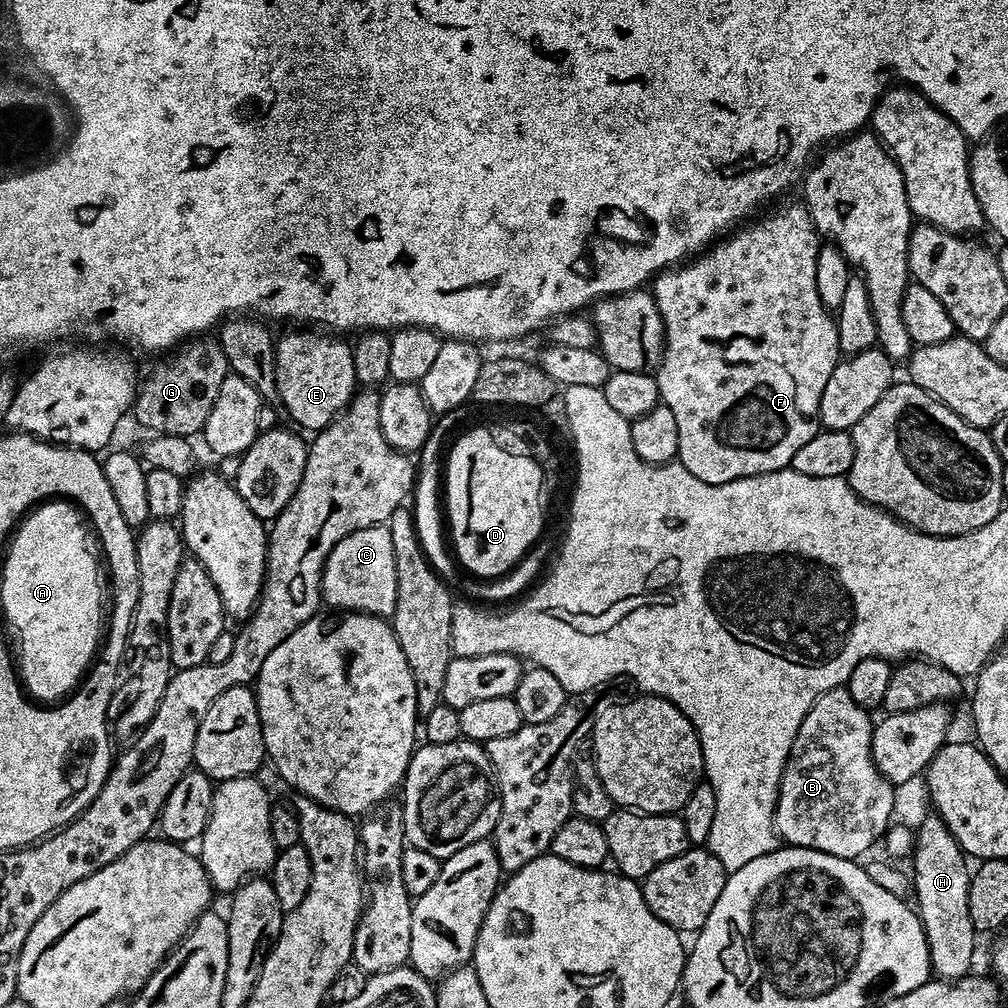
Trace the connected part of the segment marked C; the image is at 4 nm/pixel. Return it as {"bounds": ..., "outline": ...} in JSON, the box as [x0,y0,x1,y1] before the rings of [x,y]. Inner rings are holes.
{"bounds":[320,524,396,618],"outline":[[[375,524],[354,530],[346,538],[339,540],[330,550],[330,554],[324,559],[324,571],[320,574],[320,594],[325,605],[329,604],[329,609],[343,610],[344,612],[364,612],[368,616],[379,616],[381,618],[391,617],[393,610],[396,609],[396,571],[394,570],[394,542],[390,542],[390,530],[387,524]]]}

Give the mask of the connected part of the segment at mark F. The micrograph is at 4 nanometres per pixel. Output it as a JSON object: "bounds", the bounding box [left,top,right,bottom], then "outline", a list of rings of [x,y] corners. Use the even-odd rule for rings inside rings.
{"bounds":[650,202,842,484],"outline":[[[800,202],[788,204],[770,213],[761,224],[751,224],[744,226],[749,228],[741,227],[717,239],[695,258],[679,266],[665,268],[650,284],[650,291],[664,323],[664,356],[654,375],[662,403],[674,410],[674,422],[678,422],[678,462],[690,470],[694,478],[702,478],[702,482],[711,484],[743,480],[745,476],[761,476],[789,467],[794,454],[798,454],[798,450],[802,450],[802,446],[806,446],[806,442],[816,436],[822,390],[826,390],[826,382],[830,382],[830,374],[842,356],[833,313],[823,304],[818,294],[815,275],[822,240],[812,225],[807,208]]]}

